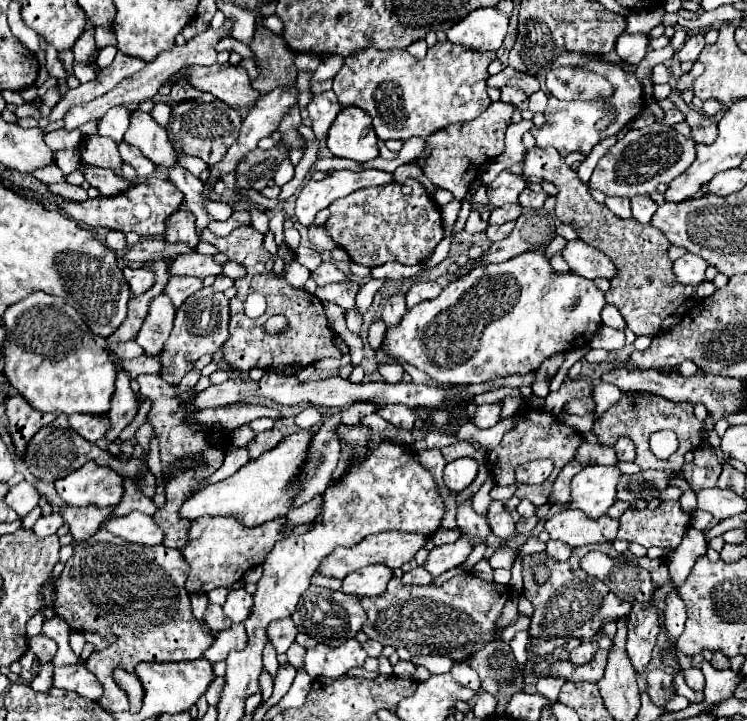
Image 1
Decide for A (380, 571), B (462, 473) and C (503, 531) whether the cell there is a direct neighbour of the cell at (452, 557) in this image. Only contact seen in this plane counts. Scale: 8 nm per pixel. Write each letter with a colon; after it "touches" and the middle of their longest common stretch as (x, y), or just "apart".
A: apart
B: apart
C: apart

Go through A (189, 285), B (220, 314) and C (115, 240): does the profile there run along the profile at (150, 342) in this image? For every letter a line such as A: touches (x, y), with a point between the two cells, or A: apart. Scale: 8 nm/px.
A: touches (170, 299)
B: touches (170, 332)
C: apart

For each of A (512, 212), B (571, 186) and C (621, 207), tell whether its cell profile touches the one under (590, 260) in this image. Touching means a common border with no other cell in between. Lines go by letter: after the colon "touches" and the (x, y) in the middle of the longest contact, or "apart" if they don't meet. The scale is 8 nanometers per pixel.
A: apart
B: touches (604, 254)
C: apart

